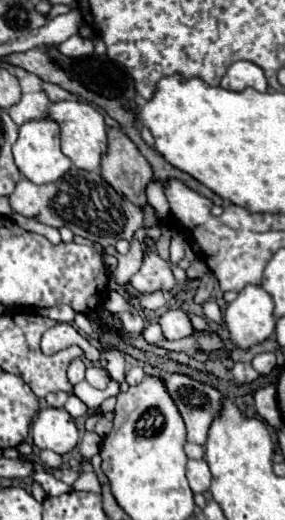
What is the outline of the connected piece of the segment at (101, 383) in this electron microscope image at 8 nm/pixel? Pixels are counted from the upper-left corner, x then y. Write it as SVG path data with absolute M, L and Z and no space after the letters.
M88 365L88 369L86 369L86 381L88 381L92 387L96 387L96 389L106 389L110 377L108 377L108 373L106 373L102 367L98 367L98 365Z

